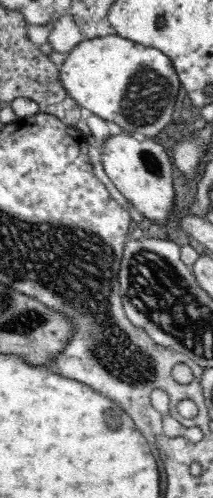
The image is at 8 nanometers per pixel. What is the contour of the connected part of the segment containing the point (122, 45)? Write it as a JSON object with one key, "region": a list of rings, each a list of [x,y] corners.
{"region":[[[108,35],[107,37],[96,37],[95,39],[84,40],[78,45],[72,46],[72,49],[64,55],[64,63],[60,65],[60,85],[62,89],[80,106],[88,111],[92,111],[96,117],[104,119],[107,123],[116,123],[118,127],[121,127],[124,133],[140,133],[144,136],[152,137],[156,136],[167,123],[170,123],[172,119],[172,113],[174,113],[174,105],[176,105],[176,95],[178,95],[178,85],[180,85],[179,76],[172,64],[172,60],[160,49],[152,46],[144,46],[136,44],[135,42],[126,40],[116,35]]]}

